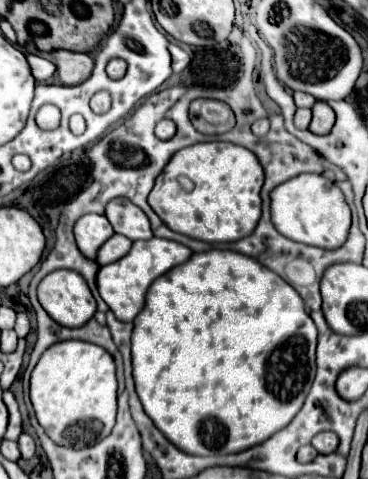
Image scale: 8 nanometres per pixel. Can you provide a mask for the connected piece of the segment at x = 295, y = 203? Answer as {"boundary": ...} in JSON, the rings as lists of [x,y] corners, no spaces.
{"boundary":[[[318,173],[296,175],[278,185],[270,193],[270,197],[272,197],[272,223],[284,237],[322,249],[334,249],[346,241],[352,219],[350,207],[338,185],[326,179],[324,175]]]}

